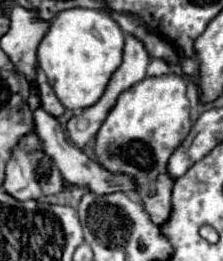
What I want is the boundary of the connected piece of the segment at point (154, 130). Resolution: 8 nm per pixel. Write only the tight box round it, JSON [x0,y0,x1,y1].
[95,74,191,226]

